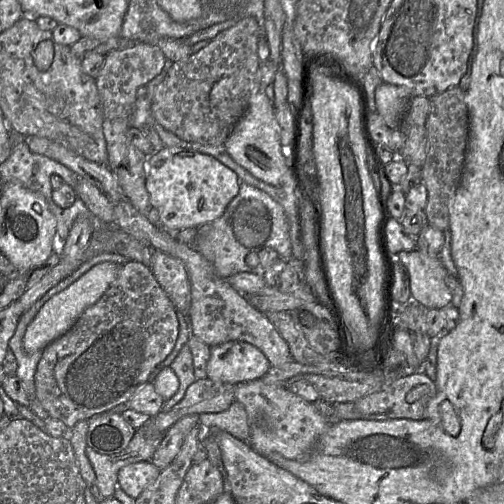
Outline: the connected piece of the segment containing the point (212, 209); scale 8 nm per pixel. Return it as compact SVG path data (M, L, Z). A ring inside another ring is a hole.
M164 147L146 161L145 186L159 213L160 226L168 232L213 222L239 192L237 174L214 157L182 147Z

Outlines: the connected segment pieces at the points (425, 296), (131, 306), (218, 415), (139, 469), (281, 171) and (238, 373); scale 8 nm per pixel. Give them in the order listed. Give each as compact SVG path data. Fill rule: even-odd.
M416 247L399 252L397 258L409 273L414 299L427 309L442 309L451 303L453 296L446 285L448 271L439 257L431 257Z
M129 261L121 266L106 292L81 314L75 325L43 350L35 375L37 398L49 418L58 419L71 429L81 420L89 420L128 403L136 390L149 381L154 369L172 352L178 334L177 311L150 268L141 262Z
M234 401L226 410L198 415L201 432L225 431L239 440L249 438L249 425L244 406Z
M151 461L137 462L123 467L118 473L118 484L130 497L136 499L160 476L161 470Z
M259 89L251 96L246 112L223 144L237 164L257 179L272 185L278 184L289 168L285 157L288 147L283 147L281 144L280 127L275 118L274 109L265 91Z
M228 341L210 347L207 377L238 384L261 379L272 367L264 353L244 341Z

